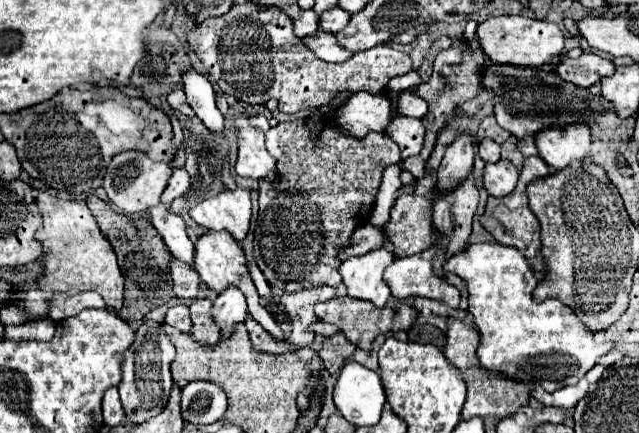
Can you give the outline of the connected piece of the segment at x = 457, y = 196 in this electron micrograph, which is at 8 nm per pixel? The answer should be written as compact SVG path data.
M469 173L467 179L463 183L459 183L453 191L445 191L445 193L437 193L435 191L433 193L433 225L439 231L443 231L443 235L445 235L443 241L439 241L443 245L443 253L439 253L435 257L435 265L433 267L435 267L437 275L441 275L449 284L459 289L461 293L459 307L463 311L468 309L468 292L465 282L454 274L445 273L443 265L445 265L445 261L451 258L451 255L457 255L457 253L461 253L467 247L467 239L471 235L471 223L473 223L473 217L475 217L475 211L477 211L477 203L479 203L479 189L477 189L477 185L473 181L475 181L475 177L473 177L473 173Z

